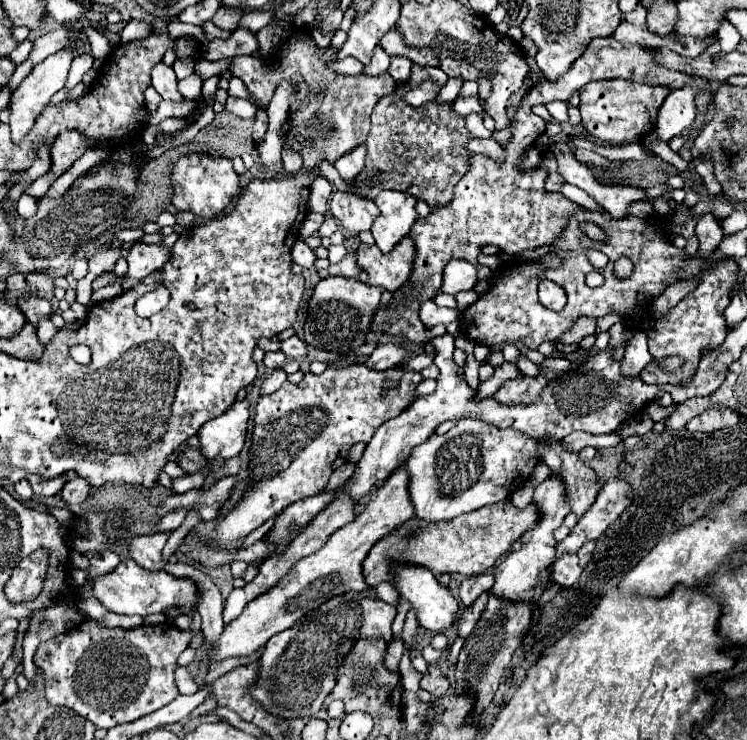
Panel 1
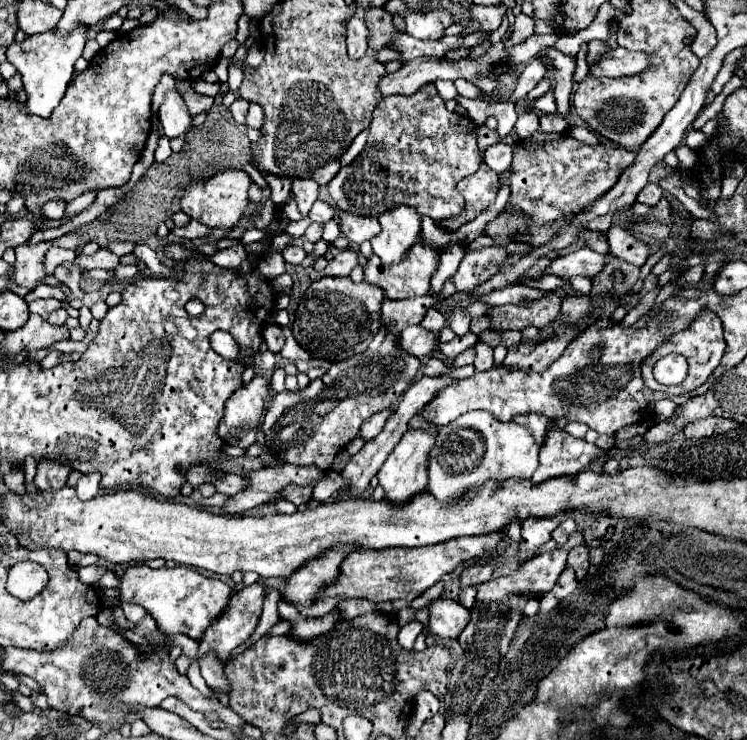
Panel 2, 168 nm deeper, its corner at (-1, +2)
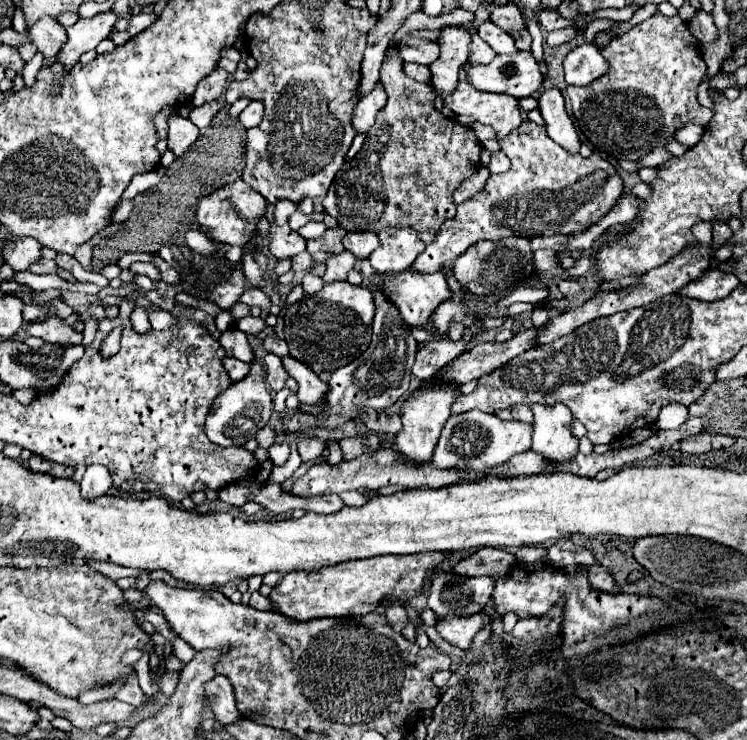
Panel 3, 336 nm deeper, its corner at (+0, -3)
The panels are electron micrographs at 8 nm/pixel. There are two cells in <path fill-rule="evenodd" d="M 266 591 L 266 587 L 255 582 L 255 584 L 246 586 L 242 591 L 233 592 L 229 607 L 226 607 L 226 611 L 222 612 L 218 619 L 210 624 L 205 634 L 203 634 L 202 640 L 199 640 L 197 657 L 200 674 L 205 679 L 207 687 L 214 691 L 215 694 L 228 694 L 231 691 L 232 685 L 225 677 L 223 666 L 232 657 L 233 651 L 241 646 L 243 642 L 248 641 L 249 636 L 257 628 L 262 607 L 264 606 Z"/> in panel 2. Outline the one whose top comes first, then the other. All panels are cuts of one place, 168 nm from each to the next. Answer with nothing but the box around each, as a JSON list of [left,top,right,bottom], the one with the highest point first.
[[197,582,266,664],[198,652,232,694]]

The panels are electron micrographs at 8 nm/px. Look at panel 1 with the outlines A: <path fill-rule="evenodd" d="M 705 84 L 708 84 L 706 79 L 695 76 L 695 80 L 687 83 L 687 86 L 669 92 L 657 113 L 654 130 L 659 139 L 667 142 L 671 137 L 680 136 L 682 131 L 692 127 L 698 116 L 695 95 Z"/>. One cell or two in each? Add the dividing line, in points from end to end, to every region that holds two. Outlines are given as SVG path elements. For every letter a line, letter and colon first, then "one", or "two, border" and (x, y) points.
A: one

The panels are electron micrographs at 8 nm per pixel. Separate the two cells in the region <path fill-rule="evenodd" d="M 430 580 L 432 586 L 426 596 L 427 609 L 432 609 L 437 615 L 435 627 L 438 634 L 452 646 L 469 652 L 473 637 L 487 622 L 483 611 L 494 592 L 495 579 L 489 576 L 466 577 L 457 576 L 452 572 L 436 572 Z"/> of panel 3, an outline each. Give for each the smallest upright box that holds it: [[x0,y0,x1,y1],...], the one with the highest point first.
[[427,573,495,618],[435,612,487,652]]

